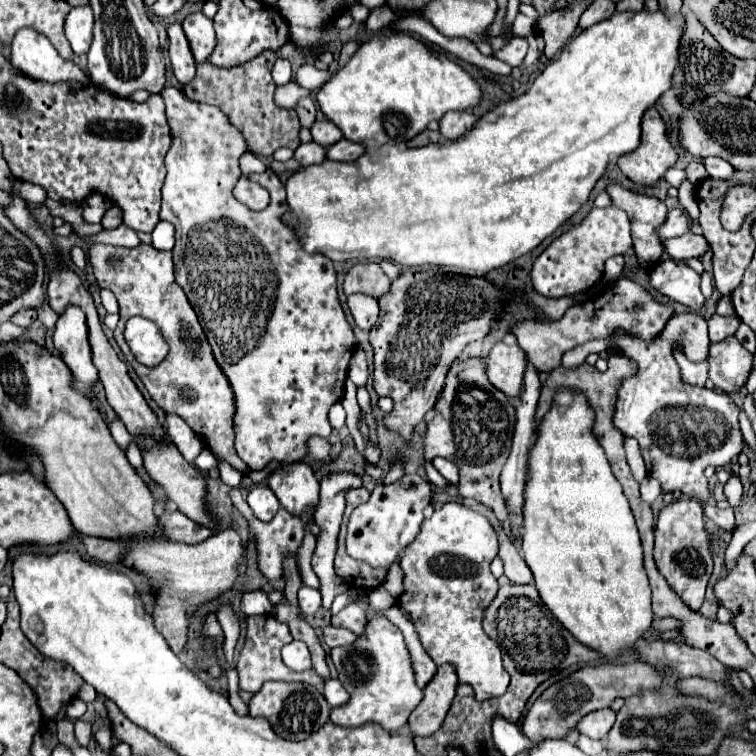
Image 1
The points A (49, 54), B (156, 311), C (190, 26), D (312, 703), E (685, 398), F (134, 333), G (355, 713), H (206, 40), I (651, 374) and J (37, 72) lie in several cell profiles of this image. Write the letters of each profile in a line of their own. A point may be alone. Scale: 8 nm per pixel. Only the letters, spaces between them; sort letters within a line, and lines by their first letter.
A J
B
C H
D
E I
F
G

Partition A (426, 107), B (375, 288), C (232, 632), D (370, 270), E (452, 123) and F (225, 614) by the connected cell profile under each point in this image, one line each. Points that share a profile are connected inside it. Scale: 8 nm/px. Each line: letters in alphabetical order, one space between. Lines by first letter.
A
B D
C F
E

